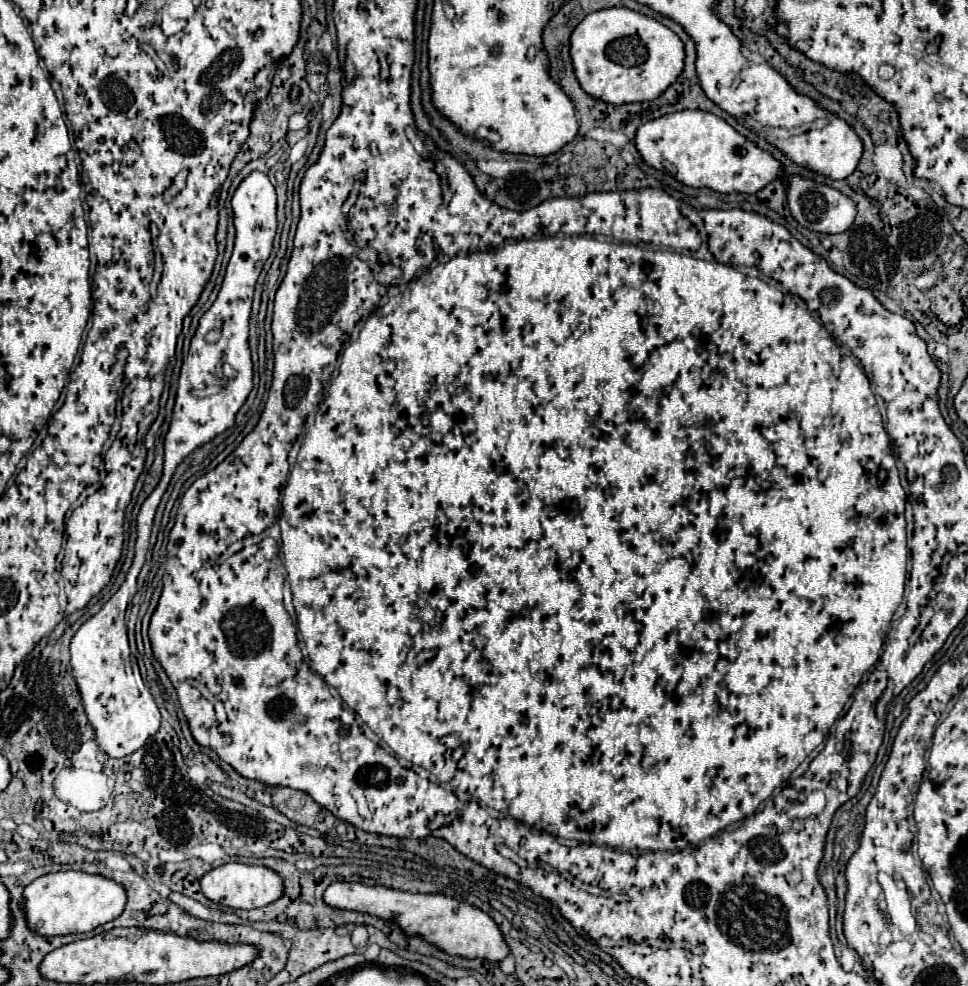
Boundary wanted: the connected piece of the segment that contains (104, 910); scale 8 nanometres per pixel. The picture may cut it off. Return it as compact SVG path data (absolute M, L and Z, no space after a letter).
M56 872L30 882L22 892L26 924L38 936L66 936L92 932L96 926L118 918L126 906L124 888L104 876L84 872Z

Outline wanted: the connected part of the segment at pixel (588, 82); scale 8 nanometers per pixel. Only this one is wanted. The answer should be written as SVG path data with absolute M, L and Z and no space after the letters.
M628 8L588 14L570 36L570 60L580 88L606 104L632 104L658 98L684 68L684 44L654 18Z

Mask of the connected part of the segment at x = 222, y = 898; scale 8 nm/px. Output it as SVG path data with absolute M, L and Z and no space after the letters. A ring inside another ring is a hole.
M228 862L222 864L210 872L206 872L200 878L200 888L204 896L216 904L222 904L226 908L234 910L252 910L252 908L262 908L280 898L284 892L284 886L280 882L280 876L274 870L268 870L264 866L252 866L252 864L240 864L240 862Z

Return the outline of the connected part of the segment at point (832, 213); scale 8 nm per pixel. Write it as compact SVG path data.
M794 176L788 184L788 206L790 206L790 212L800 226L814 230L814 232L820 232L820 234L846 232L852 226L854 216L856 216L856 206L848 196L840 194L838 190L834 190L830 186L814 184L812 180L800 178L800 176Z

